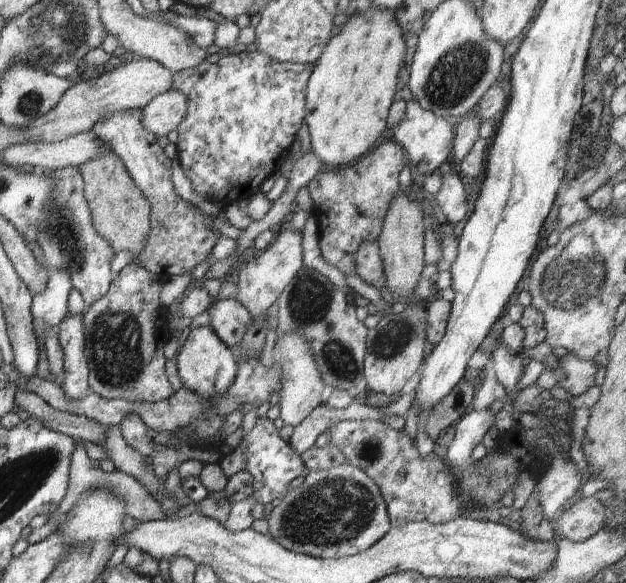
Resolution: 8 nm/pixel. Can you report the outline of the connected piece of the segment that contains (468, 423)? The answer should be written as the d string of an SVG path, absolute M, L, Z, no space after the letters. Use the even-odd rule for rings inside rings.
M471 408L467 414L458 421L455 425L456 433L453 440L450 443L447 443L446 455L447 457L447 467L450 465L454 467L466 467L469 463L471 463L471 455L474 447L478 445L478 443L482 443L482 439L484 435L488 433L488 429L494 425L495 414L490 411L489 408L478 409L475 411Z

